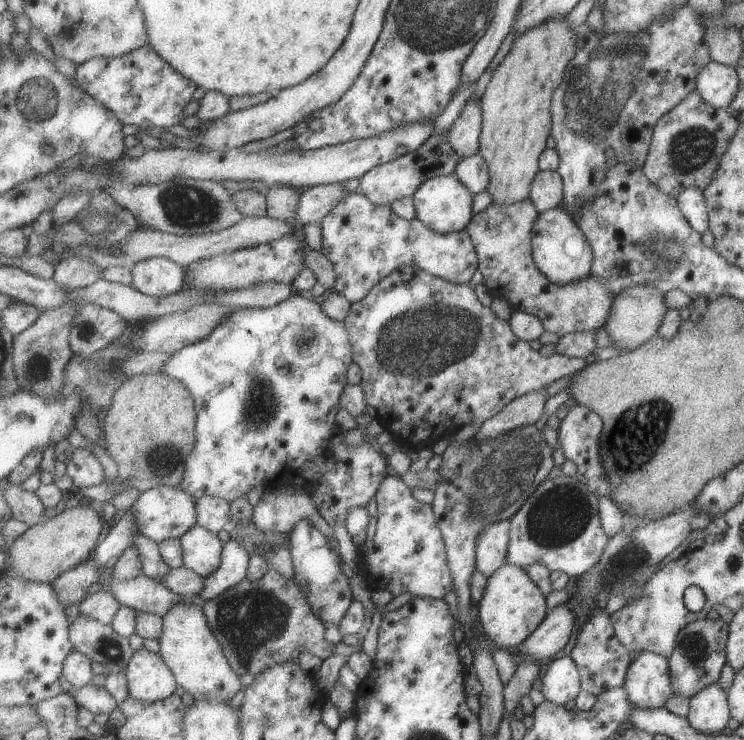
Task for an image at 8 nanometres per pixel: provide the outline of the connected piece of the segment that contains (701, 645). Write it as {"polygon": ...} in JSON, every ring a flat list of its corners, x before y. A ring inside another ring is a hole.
{"polygon":[[703,618,687,623,677,631,671,656,668,658,670,687,675,695,691,698,704,686,716,683,720,670,726,663,725,643,728,624,722,619]]}

